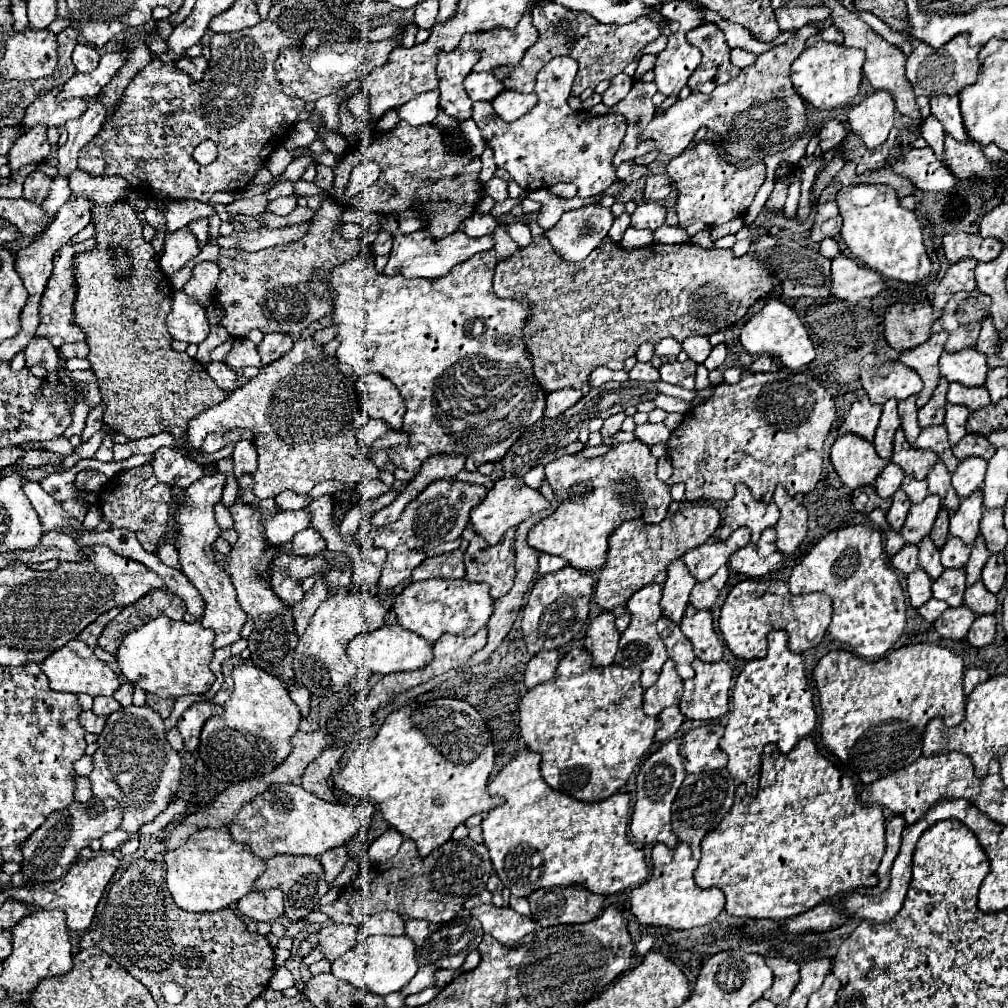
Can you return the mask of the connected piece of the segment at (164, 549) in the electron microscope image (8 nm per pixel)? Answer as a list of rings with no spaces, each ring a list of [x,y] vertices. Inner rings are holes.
[[[163,542],[161,548],[157,548],[157,556],[159,556],[167,566],[177,568],[177,570],[181,568],[181,566],[179,566],[179,554],[177,554],[177,548],[175,548],[173,544]]]

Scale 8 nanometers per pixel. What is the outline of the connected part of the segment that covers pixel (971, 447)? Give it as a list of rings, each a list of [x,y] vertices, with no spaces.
[[[967,434],[955,448],[953,448],[953,454],[959,458],[959,460],[965,460],[969,456],[979,456],[979,458],[985,458],[989,460],[993,456],[995,448],[993,444],[989,444],[987,438],[983,436],[977,436],[977,434]]]

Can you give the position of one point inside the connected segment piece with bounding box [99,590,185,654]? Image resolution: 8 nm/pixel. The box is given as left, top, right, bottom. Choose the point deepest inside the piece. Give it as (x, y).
(159, 603)

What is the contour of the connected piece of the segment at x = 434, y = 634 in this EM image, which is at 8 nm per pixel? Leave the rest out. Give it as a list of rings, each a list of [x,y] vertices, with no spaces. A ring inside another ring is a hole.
[[[429,578],[409,584],[393,604],[397,620],[403,628],[419,634],[429,644],[435,644],[443,634],[473,636],[479,628],[487,626],[493,612],[493,598],[489,596],[489,584],[475,584],[467,580],[443,580]]]

